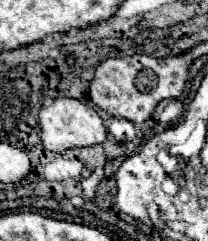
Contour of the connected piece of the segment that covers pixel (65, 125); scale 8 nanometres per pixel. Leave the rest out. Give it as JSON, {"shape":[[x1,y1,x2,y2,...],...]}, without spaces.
{"shape":[[58,97,52,101,52,105,40,109,40,137,48,151,64,151,72,147,90,147,96,143,102,143,106,139,106,129,102,123,102,117,88,105,84,105,78,99,70,97]]}

